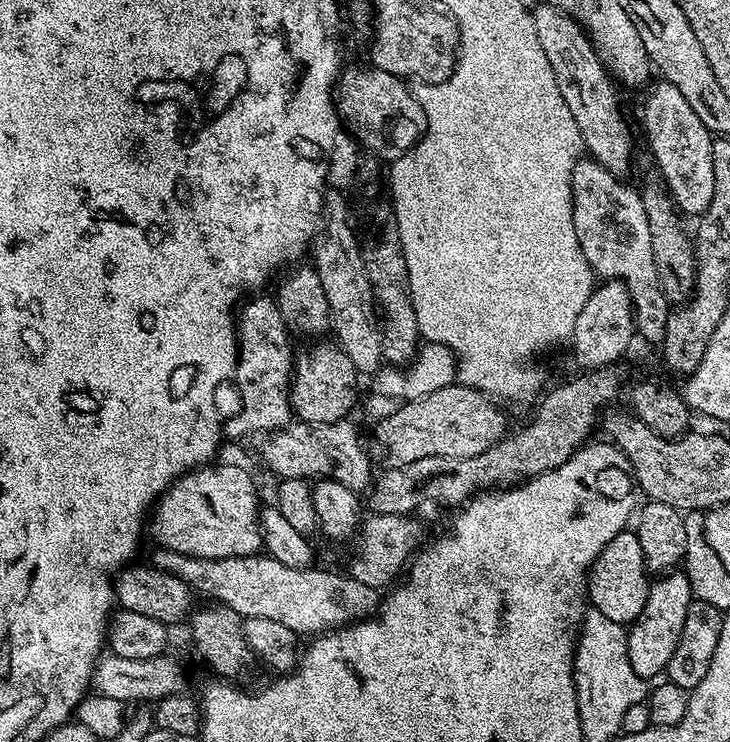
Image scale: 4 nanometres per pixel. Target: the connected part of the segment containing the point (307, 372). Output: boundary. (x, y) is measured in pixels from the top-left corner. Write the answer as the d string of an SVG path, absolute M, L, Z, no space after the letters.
M316 342L313 343L312 347L309 349L306 348L302 351L300 349L297 351L297 354L295 355L295 358L293 359L293 374L292 374L292 386L289 388L289 396L291 398L291 404L292 404L292 411L293 415L302 421L306 421L307 424L312 425L322 425L322 424L336 424L337 421L345 419L350 413L350 407L352 407L358 400L358 394L356 392L356 384L358 380L360 380L360 374L356 370L354 364L352 363L352 360L348 357L346 353L342 351L341 348L339 348L337 345L334 345L333 343L330 344L320 344L324 342Z

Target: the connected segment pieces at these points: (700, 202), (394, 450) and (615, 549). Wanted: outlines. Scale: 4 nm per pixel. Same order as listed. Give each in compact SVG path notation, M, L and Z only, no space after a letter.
M662 80L649 94L644 106L644 126L648 134L648 142L659 169L659 175L665 183L677 209L683 215L693 218L704 214L710 206L714 196L714 170L713 170L713 135L703 125L698 114L690 107L690 102L679 93L672 83Z
M454 382L450 386L442 386L442 390L434 390L434 394L426 394L426 398L410 400L399 405L397 412L389 414L385 420L376 424L372 432L371 453L388 468L401 468L403 464L418 462L418 458L454 458L465 460L474 458L474 454L482 454L490 446L504 439L504 416L500 413L501 405L493 402L485 392L479 392L465 384Z
M625 530L610 538L598 554L598 558L588 570L588 600L591 607L597 608L610 622L618 622L625 626L642 614L642 606L646 606L646 598L650 587L650 573L642 554L642 542L638 542L635 531Z

